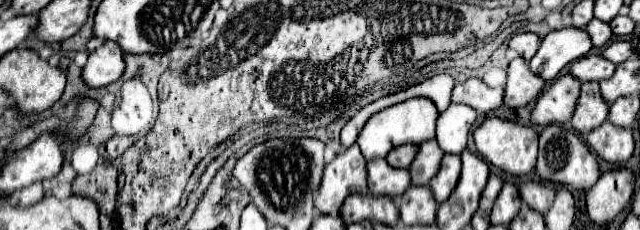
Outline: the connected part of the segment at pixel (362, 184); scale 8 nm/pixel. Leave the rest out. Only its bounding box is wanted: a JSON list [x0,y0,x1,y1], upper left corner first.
[315,144,367,214]

